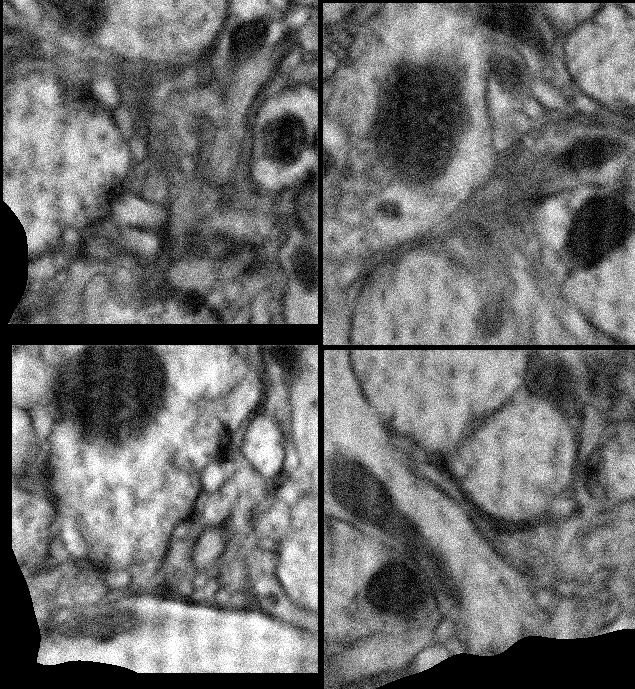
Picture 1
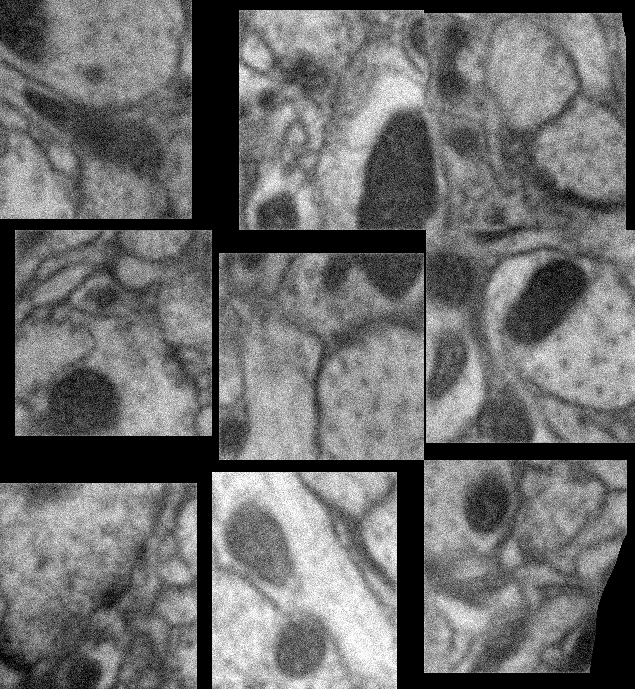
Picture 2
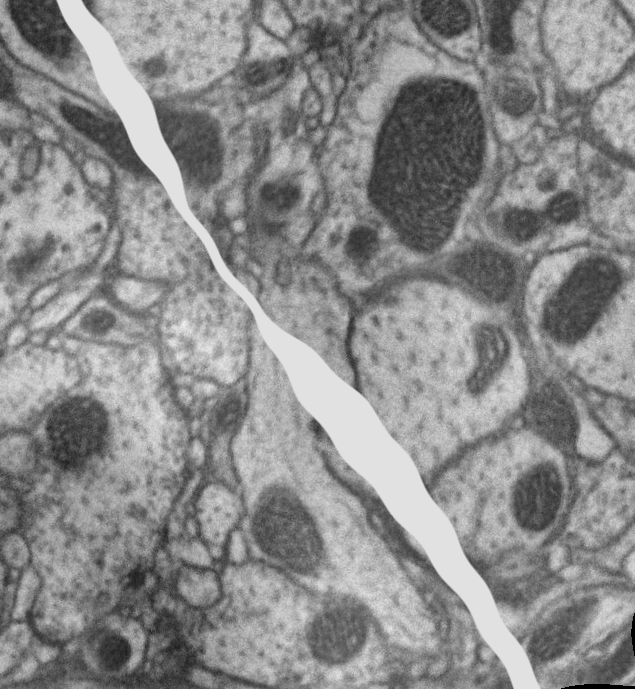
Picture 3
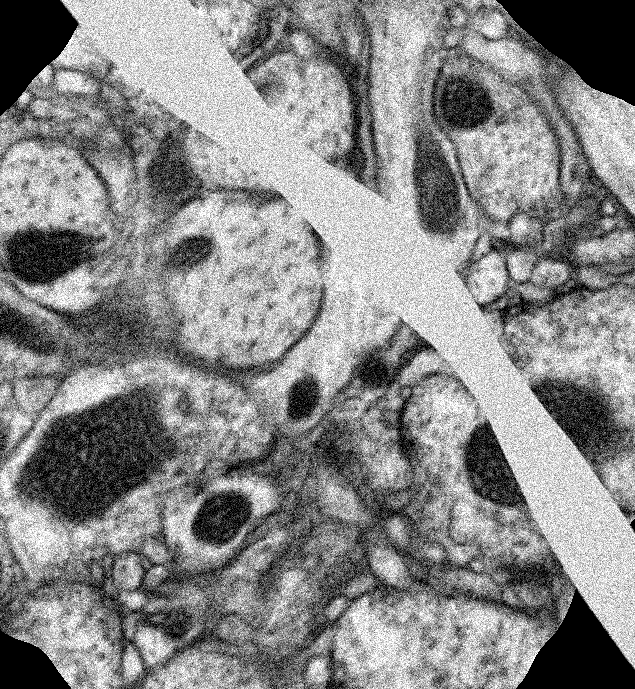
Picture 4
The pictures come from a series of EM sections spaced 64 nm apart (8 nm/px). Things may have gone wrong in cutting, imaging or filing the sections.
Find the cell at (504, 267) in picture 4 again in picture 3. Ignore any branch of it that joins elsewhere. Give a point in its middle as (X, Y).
(218, 509)

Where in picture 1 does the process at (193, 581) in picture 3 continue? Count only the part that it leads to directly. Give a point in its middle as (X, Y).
(275, 524)

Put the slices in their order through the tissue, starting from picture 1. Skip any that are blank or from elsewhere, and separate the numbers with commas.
1, 4, 2, 3

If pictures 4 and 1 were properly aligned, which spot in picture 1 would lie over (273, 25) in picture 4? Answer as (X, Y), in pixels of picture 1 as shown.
(589, 499)

